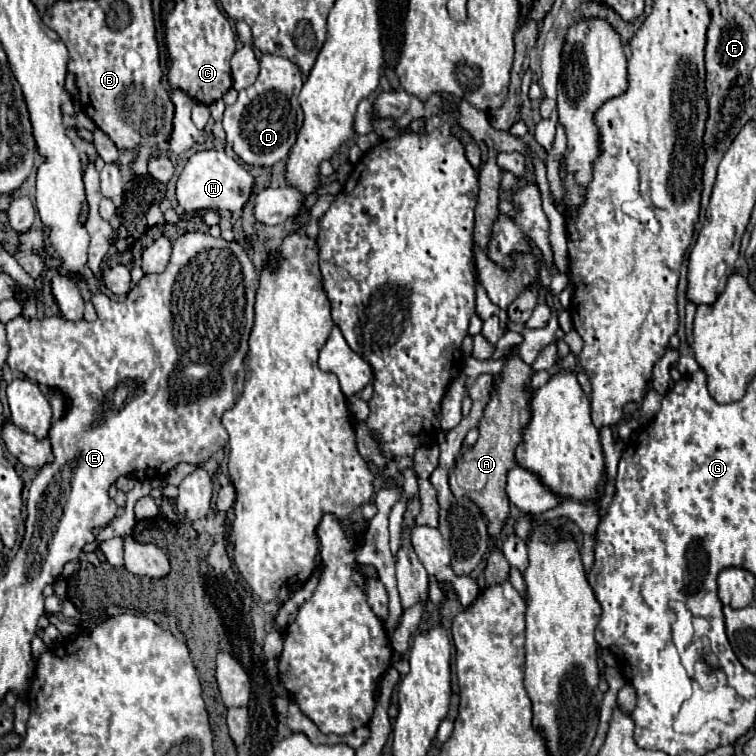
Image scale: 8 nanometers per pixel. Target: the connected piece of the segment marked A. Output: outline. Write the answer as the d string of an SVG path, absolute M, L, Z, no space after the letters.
M512 355L506 367L500 371L500 381L496 383L496 391L490 403L484 409L484 417L480 421L480 437L474 447L464 451L462 459L456 463L454 471L450 473L450 491L456 497L468 497L480 507L480 513L488 521L488 535L496 539L510 517L510 501L506 495L506 475L512 467L516 467L514 451L520 445L522 431L528 425L532 413L528 411L528 399L532 399L534 389L530 379L534 369L526 365L520 357Z

